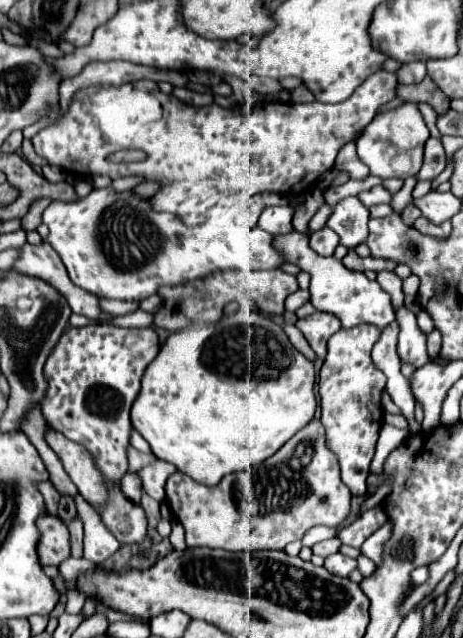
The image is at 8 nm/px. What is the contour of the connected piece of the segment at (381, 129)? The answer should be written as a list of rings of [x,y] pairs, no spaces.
[[[401,104],[389,112],[377,114],[357,140],[359,158],[369,166],[369,172],[379,178],[409,178],[415,176],[423,164],[423,146],[429,138],[429,128],[415,104]]]

